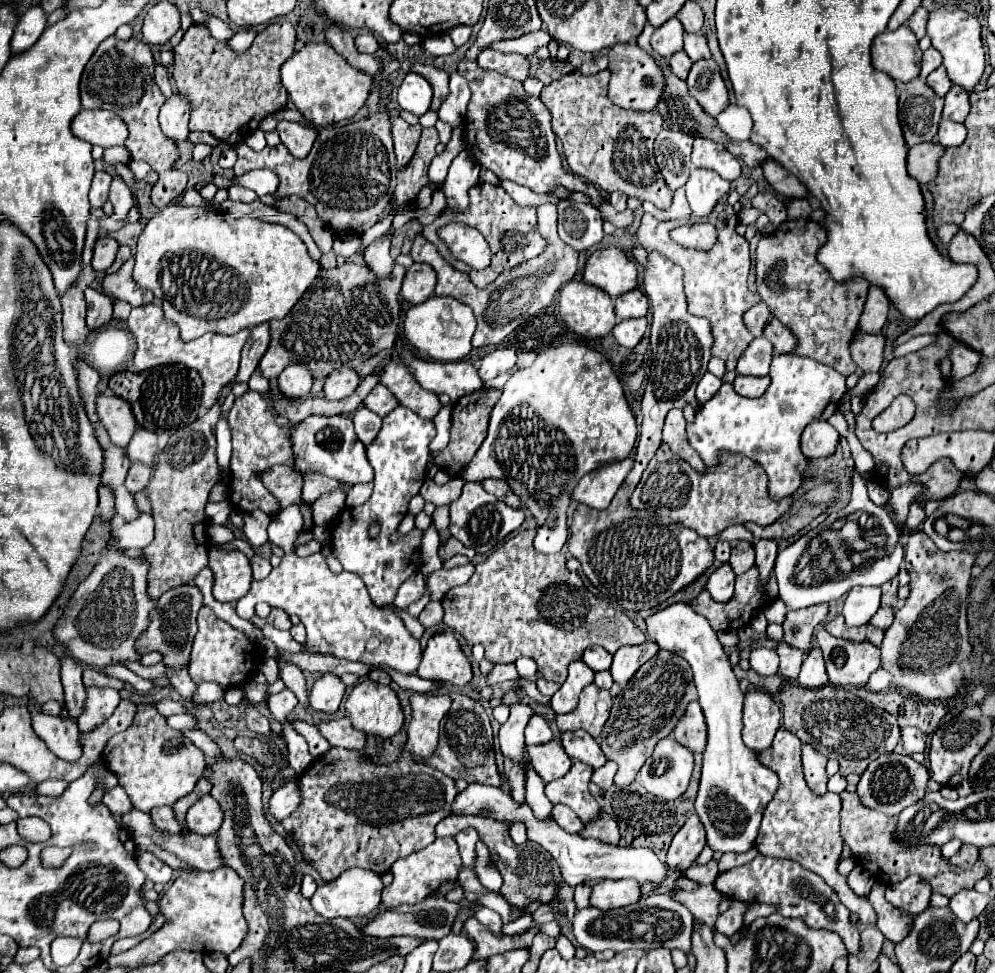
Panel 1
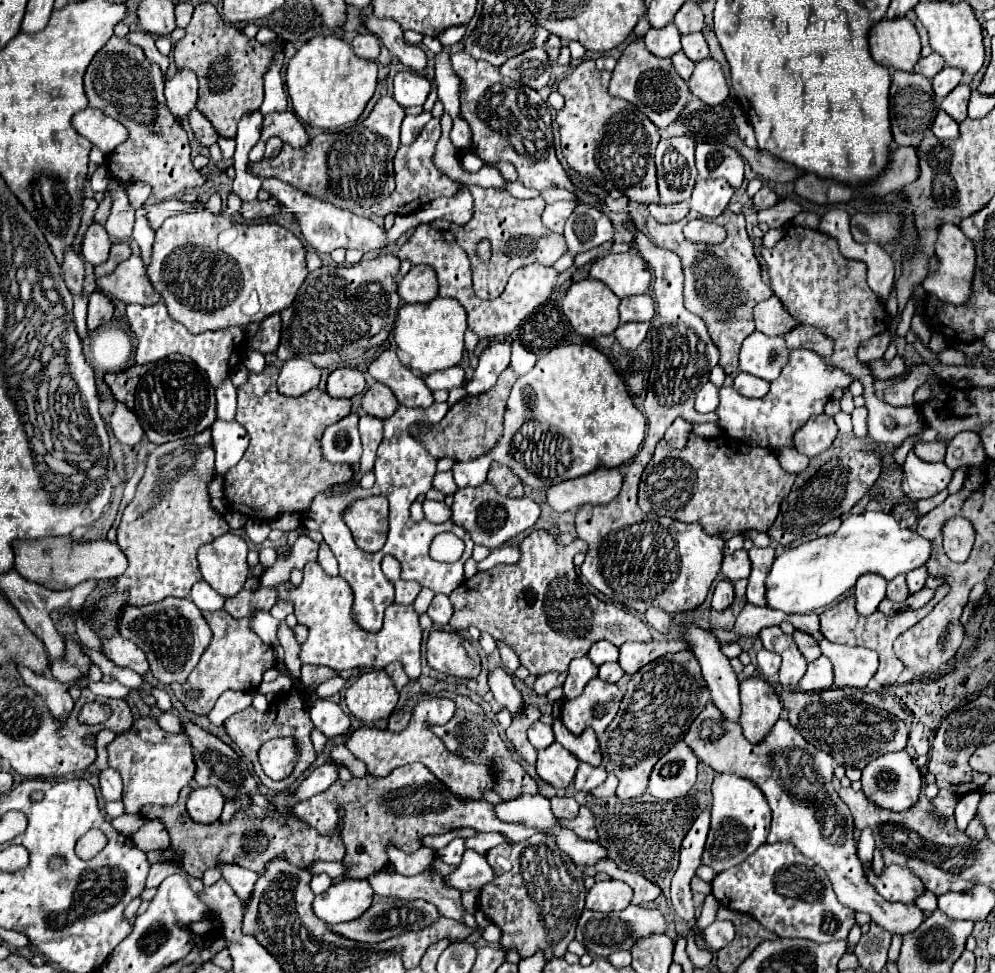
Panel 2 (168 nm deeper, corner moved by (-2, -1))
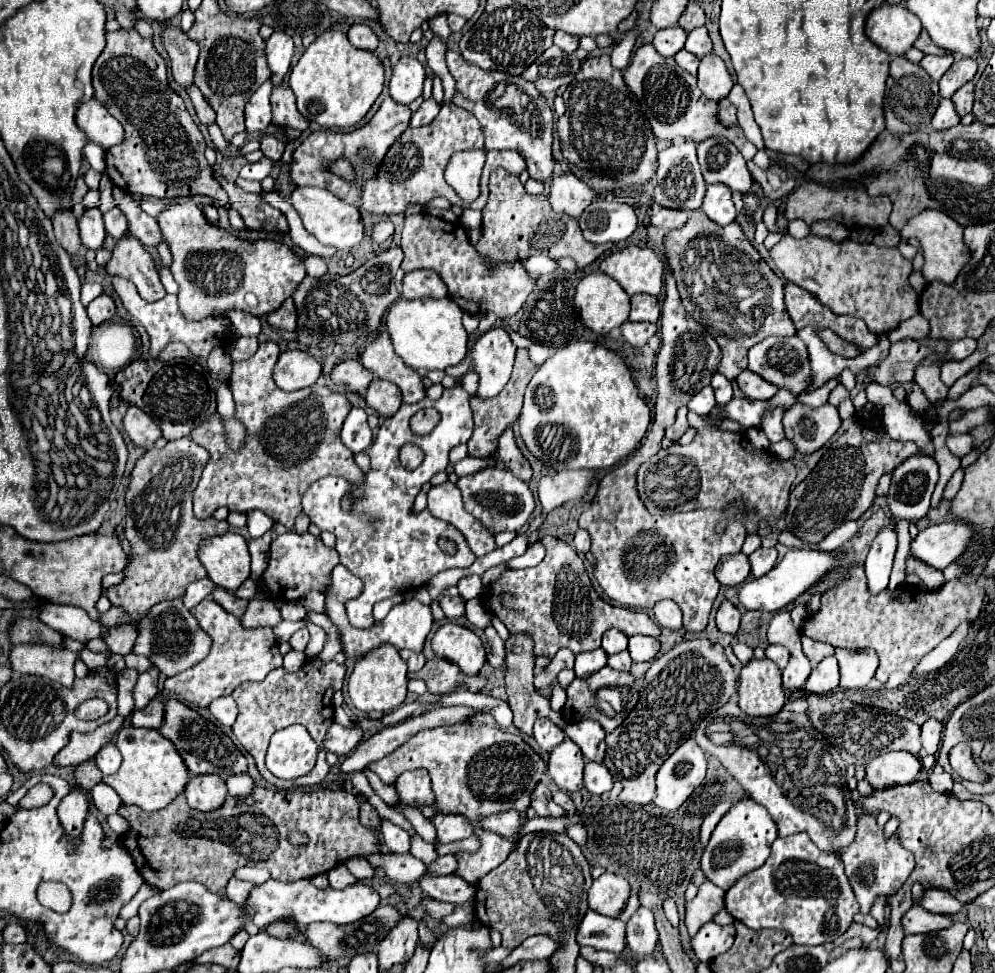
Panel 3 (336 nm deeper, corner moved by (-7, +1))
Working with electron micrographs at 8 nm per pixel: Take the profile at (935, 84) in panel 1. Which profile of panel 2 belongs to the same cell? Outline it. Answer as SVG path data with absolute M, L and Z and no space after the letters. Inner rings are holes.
M945 66L935 78L933 78L933 90L937 98L947 96L947 92L951 92L951 88L955 88L961 82L963 74L959 72L959 68L949 68Z

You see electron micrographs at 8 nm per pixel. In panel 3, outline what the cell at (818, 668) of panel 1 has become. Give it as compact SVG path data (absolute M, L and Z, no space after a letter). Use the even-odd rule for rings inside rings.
M828 656L814 666L804 690L810 694L830 694L838 688L838 678L838 662L834 656Z

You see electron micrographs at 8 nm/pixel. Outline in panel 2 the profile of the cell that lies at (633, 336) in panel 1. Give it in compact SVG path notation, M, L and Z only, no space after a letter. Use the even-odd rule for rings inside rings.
M627 322L615 330L615 338L625 350L635 350L645 340L647 330L649 322Z

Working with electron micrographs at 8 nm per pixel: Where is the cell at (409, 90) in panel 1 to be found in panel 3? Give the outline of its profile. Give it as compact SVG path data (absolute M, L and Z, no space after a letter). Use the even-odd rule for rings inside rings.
M404 56L396 62L394 70L392 70L392 78L390 78L390 96L398 102L398 104L410 104L412 100L416 100L422 94L422 84L424 84L424 66L412 58L412 56Z

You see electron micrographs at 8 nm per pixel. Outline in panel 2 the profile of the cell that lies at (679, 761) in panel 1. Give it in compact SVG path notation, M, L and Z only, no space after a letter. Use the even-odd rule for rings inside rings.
M681 740L655 764L647 790L661 800L687 796L697 778L697 756Z

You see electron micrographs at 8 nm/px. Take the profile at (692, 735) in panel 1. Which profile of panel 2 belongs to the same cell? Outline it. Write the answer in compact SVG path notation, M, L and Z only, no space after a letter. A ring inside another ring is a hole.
M709 702L691 724L685 734L685 742L695 756L715 772L729 770L759 784L769 800L769 808L773 810L767 844L787 842L803 856L815 860L831 880L841 904L855 912L867 912L871 922L895 934L913 932L923 922L923 912L917 906L883 900L883 896L879 896L865 880L863 864L857 858L857 844L853 838L853 818L847 804L831 786L833 758L831 754L811 746L787 720L779 720L763 744L751 744L743 736L741 726L723 720L721 712Z

